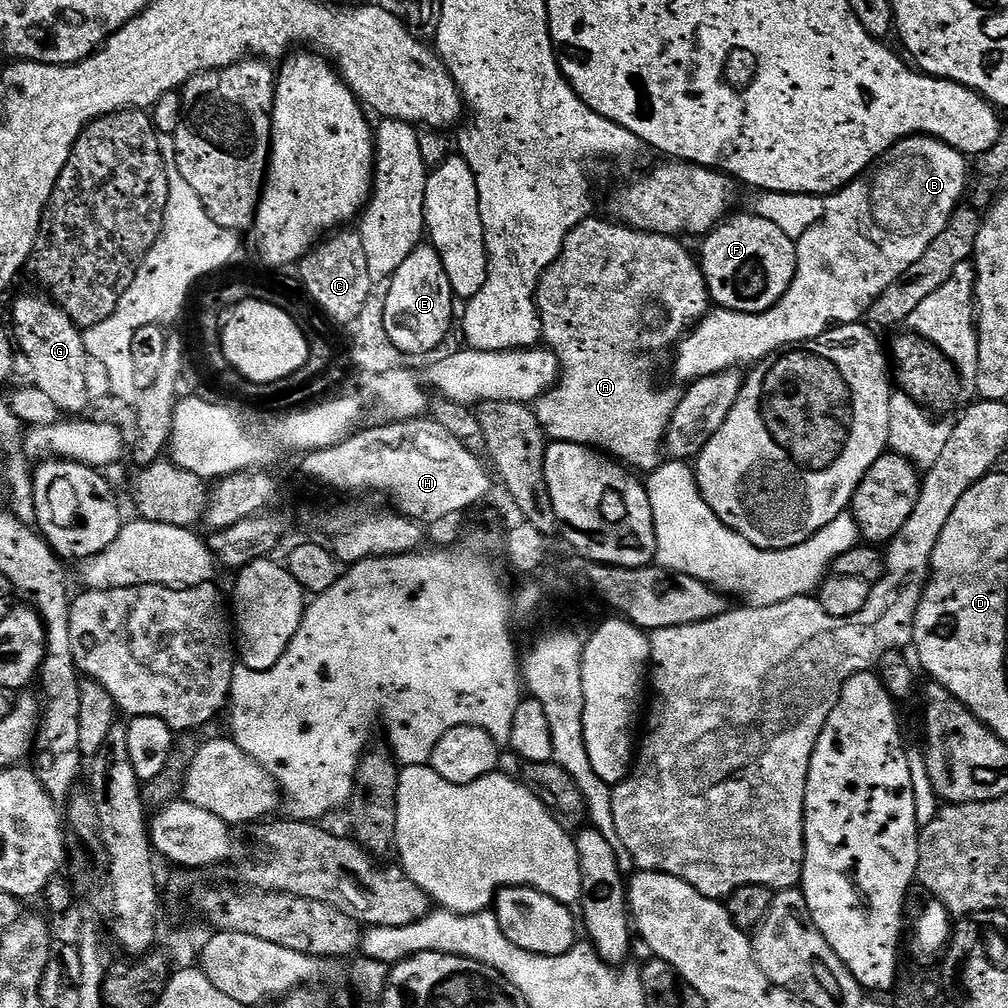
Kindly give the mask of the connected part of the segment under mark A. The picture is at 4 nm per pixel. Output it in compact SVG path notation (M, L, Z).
M589 218L578 222L578 226L574 226L574 230L570 230L570 234L566 234L560 256L541 274L540 284L536 288L536 309L540 315L540 334L547 351L553 352L559 358L562 371L559 381L534 401L534 411L545 437L549 441L562 444L586 444L589 448L597 449L615 458L619 463L637 473L647 474L660 467L662 463L664 432L668 429L668 423L678 406L682 392L679 387L677 389L656 389L652 385L652 376L648 373L648 360L644 356L652 356L655 352L664 352L667 348L675 349L689 331L708 315L710 297L699 263L694 259L693 253L691 256L680 245L683 243L677 237L663 236L657 232L640 232L637 228L629 228L620 222L607 224L604 220L596 219Z

